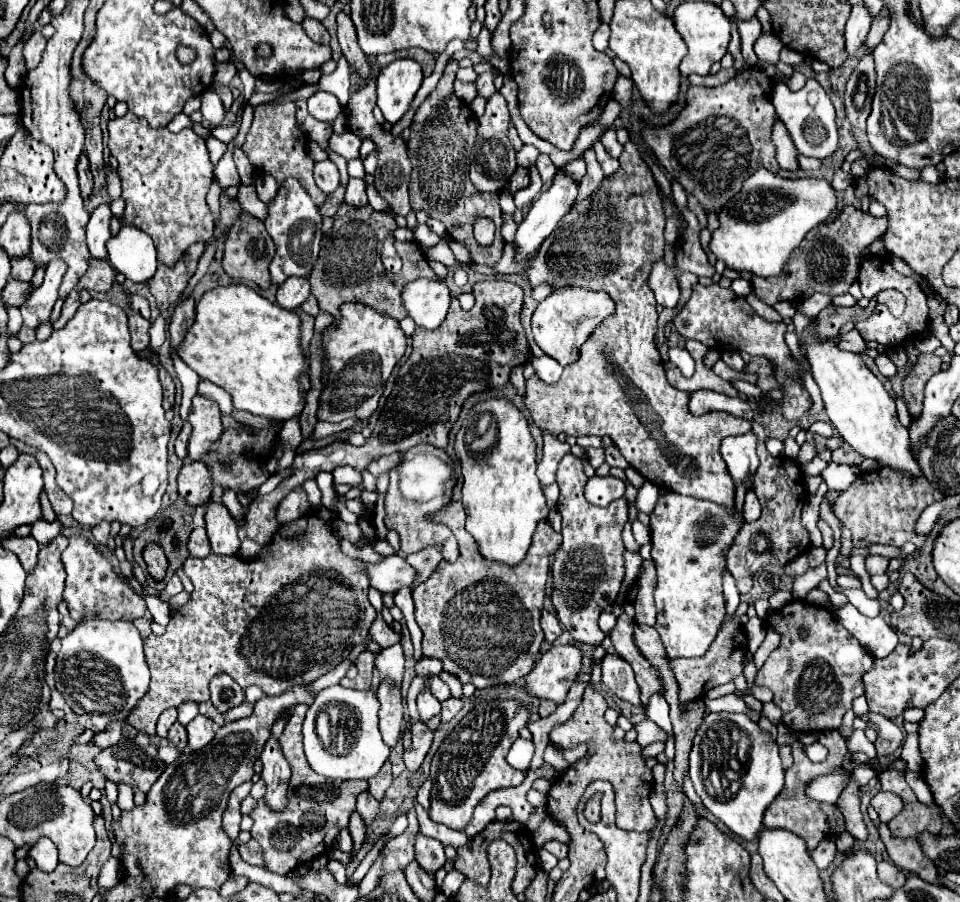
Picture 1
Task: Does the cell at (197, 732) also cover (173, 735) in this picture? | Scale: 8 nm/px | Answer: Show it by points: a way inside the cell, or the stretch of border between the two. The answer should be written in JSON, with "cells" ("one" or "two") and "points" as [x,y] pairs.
{"cells":"two","points":[[186,727],[188,739],[187,749]]}

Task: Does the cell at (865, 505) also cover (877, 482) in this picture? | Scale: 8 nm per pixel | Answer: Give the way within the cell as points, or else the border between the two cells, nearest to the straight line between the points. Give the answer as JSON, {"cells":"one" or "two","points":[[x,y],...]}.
{"cells":"one","points":[[879,496]]}

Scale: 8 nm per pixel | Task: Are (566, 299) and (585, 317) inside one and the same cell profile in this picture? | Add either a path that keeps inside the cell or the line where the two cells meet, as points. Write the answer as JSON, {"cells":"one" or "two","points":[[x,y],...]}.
{"cells":"one","points":[[576,309]]}

